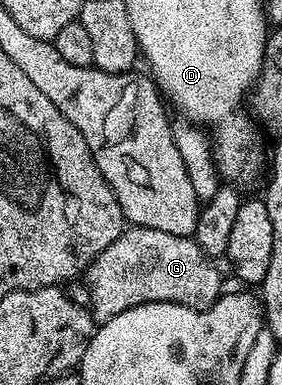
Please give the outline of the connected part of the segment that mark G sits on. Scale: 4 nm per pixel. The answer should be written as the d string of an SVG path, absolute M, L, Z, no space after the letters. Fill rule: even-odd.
M126 226L119 237L99 257L85 268L83 280L89 286L88 306L92 314L98 320L104 321L110 315L118 315L135 305L144 303L181 303L196 311L202 311L204 307L210 307L215 300L222 298L221 275L212 258L203 253L203 249L197 243L196 238L183 235L163 233L159 229L147 229L146 227Z

